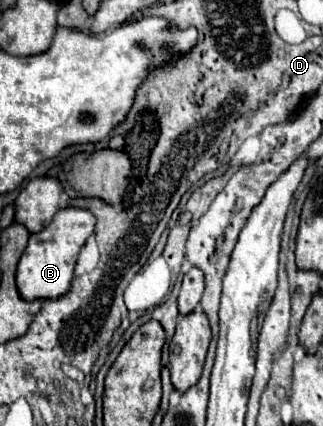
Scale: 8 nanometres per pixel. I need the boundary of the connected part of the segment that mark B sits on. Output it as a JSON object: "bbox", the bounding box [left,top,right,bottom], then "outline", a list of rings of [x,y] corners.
{"bbox":[16,207,96,299],"outline":[[[64,207],[54,215],[50,225],[46,225],[40,233],[30,235],[16,271],[16,285],[24,299],[60,299],[60,295],[70,291],[78,253],[86,239],[94,233],[94,223],[96,219],[90,211]]]}

